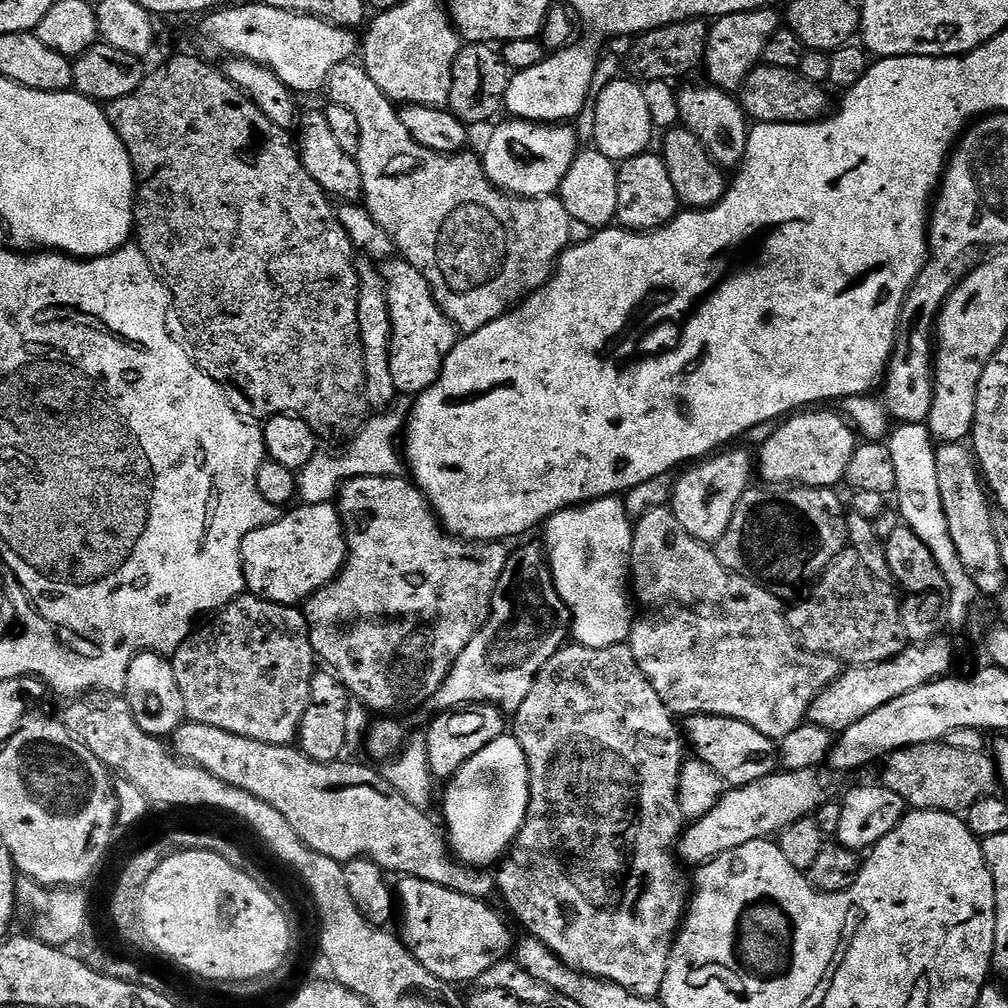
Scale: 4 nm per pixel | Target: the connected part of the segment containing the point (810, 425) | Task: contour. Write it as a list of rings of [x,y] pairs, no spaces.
[[[804,410],[789,415],[779,426],[773,427],[769,440],[759,445],[758,476],[764,479],[761,481],[765,485],[835,489],[836,483],[839,485],[843,481],[858,436],[839,411],[820,411],[824,410]]]

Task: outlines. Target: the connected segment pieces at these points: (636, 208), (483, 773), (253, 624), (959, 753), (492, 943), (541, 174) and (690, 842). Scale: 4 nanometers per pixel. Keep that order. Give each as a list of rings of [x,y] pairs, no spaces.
[[[649,150],[641,156],[635,156],[623,161],[619,165],[617,174],[618,198],[615,223],[629,232],[653,232],[656,228],[663,228],[681,211],[682,205],[678,194],[674,194],[674,182],[670,182],[670,174],[664,165],[663,155],[654,154]]]
[[[515,735],[499,736],[478,750],[445,788],[442,824],[451,851],[469,866],[495,865],[511,849],[528,809],[528,763]]]
[[[245,594],[236,600],[230,601],[225,608],[221,608],[211,618],[205,619],[182,642],[182,646],[177,648],[171,657],[174,678],[178,682],[178,690],[182,690],[182,702],[184,703],[184,715],[191,723],[205,724],[206,726],[218,726],[220,730],[226,730],[232,734],[238,734],[244,738],[254,738],[254,742],[266,742],[267,744],[291,745],[299,734],[299,724],[302,722],[307,703],[310,702],[310,684],[314,669],[318,664],[318,657],[312,651],[310,642],[310,630],[304,617],[303,611],[299,607],[291,604],[275,604],[269,600],[264,600],[260,596]]]
[[[947,742],[899,748],[883,761],[885,788],[894,790],[912,810],[967,813],[974,802],[991,796],[998,788],[995,759],[987,751],[958,750]]]
[[[400,876],[398,882],[400,885],[395,885],[394,888],[398,897],[398,924],[400,920],[398,935],[408,947],[409,954],[418,958],[418,962],[422,962],[422,966],[426,966],[430,974],[453,986],[461,986],[467,980],[476,982],[480,975],[485,974],[496,963],[509,959],[514,948],[512,932],[488,902],[474,896],[464,896],[461,892],[443,888],[434,882],[426,882],[417,876]]]
[[[515,118],[505,121],[505,124],[495,125],[497,128],[493,130],[488,145],[482,151],[486,178],[496,188],[511,192],[513,196],[538,198],[557,195],[560,184],[578,153],[575,130],[564,122],[542,124],[535,120]]]
[[[803,768],[797,772],[777,770],[771,772],[766,778],[758,778],[758,782],[750,782],[741,788],[729,787],[714,806],[714,810],[710,810],[710,814],[691,821],[680,833],[680,838],[676,841],[674,849],[677,857],[685,865],[699,866],[707,864],[709,860],[713,860],[714,857],[726,850],[746,846],[746,842],[751,840],[766,840],[775,837],[780,829],[788,824],[811,817],[816,809],[825,803],[824,792],[828,792],[832,788],[831,778],[833,779],[833,777],[831,775],[820,777],[820,774],[815,768]]]

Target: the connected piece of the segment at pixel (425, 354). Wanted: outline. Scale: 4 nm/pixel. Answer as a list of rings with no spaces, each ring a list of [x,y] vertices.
[[[389,258],[379,265],[382,278],[386,282],[386,294],[388,295],[388,309],[390,310],[390,322],[392,323],[392,353],[390,354],[390,374],[394,374],[394,386],[400,394],[419,394],[430,386],[434,386],[440,377],[440,371],[444,368],[446,358],[452,353],[452,347],[458,343],[458,329],[445,312],[440,311],[432,288],[422,278],[414,266],[403,258]]]

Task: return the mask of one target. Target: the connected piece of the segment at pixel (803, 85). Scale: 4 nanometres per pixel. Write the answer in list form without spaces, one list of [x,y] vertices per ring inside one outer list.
[[[764,64],[753,68],[745,78],[738,90],[738,99],[749,121],[757,124],[803,124],[819,120],[829,111],[824,90],[821,85],[799,75],[795,68],[775,68]]]

